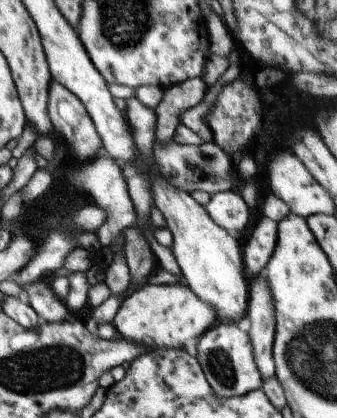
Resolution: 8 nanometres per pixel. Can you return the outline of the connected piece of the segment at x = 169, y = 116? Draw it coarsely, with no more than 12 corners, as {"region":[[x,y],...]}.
{"region":[[202,77],[164,89],[156,107],[155,141],[165,146],[182,125],[183,111],[208,91]]}

